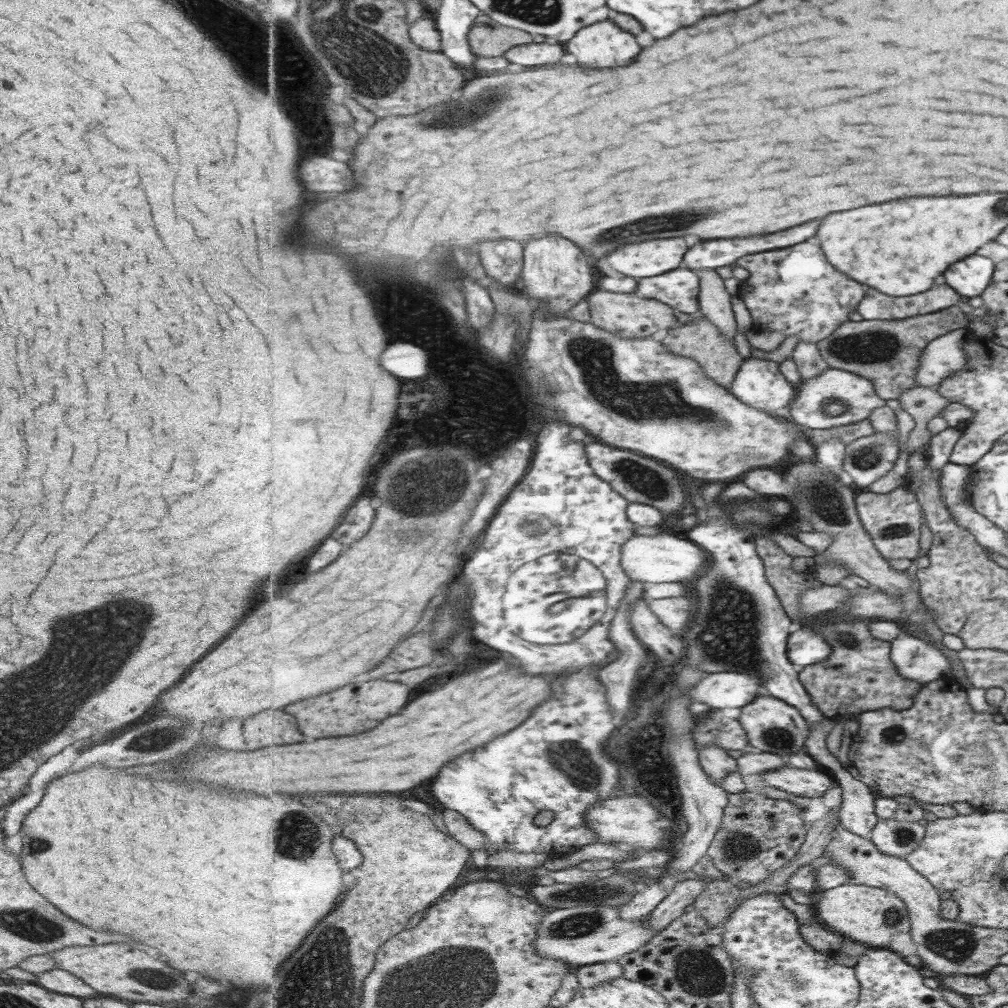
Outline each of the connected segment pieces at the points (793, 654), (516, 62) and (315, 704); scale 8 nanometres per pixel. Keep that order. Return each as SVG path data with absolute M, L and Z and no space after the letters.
M810 626L796 627L790 634L788 654L792 663L803 667L814 665L827 660L832 652L826 638Z
M554 41L543 43L529 43L516 46L508 50L504 56L514 65L514 67L540 67L559 63L565 56L566 47L564 44Z
M375 680L375 682L361 682L361 684L349 684L345 688L339 688L331 694L303 700L297 704L287 706L287 712L297 716L299 728L303 734L313 738L329 738L329 736L349 736L359 734L363 730L375 728L381 720L399 714L401 708L409 702L411 690L397 682L387 680Z

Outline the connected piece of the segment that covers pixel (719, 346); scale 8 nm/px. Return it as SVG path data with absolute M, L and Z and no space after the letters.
M699 311L697 314L693 314L692 317L693 320L690 323L677 325L674 329L668 330L663 336L663 341L668 346L667 350L671 354L693 358L695 362L699 362L699 366L703 367L712 379L730 390L734 384L736 374L743 364L741 362L743 358L741 358L735 342L733 339L724 337L720 328L715 326L715 323L707 318L707 315L703 312Z

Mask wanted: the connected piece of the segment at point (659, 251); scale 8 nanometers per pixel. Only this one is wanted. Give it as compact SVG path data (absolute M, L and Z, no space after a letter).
M663 238L663 240L649 240L639 244L627 244L615 252L609 254L609 262L626 276L635 278L647 278L647 276L659 276L669 270L675 270L681 266L683 256L690 250L685 238Z

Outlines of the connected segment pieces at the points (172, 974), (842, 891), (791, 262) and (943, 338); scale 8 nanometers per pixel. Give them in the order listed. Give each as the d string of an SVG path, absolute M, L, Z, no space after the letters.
M125 944L65 947L51 951L48 955L52 958L55 969L66 970L96 992L133 1003L159 1004L175 1001L186 1003L191 994L191 983L184 980L183 973Z
M847 883L823 890L815 908L819 919L831 930L875 948L887 948L895 934L910 933L912 929L906 902L899 895L879 887Z
M815 242L751 254L739 258L736 264L751 273L746 282L753 290L743 290L743 301L751 314L752 324L783 331L787 336L797 335L798 342L818 343L830 337L843 323L851 320L851 313L858 310L857 306L867 294L863 284L835 270Z
M952 330L931 340L922 356L917 382L923 387L938 385L941 380L967 366L967 357L961 349L965 330Z

